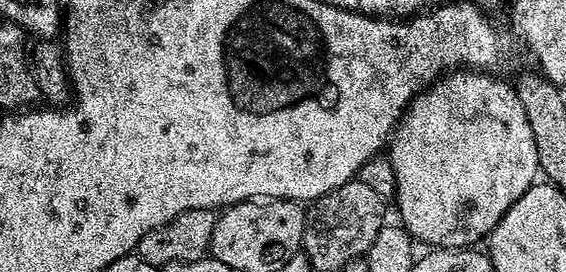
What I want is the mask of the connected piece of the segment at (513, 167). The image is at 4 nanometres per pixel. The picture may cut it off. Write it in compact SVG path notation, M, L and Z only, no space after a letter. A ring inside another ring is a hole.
M449 71L437 78L427 89L422 89L409 103L408 109L393 130L392 138L387 146L387 156L391 167L395 167L395 183L397 192L395 202L401 212L400 224L408 233L425 247L438 249L464 249L476 246L488 238L489 232L497 226L499 219L516 203L526 191L533 186L539 177L537 152L535 151L535 135L531 135L531 123L527 123L527 114L523 111L523 103L519 103L519 95L512 84L509 85L485 71Z

